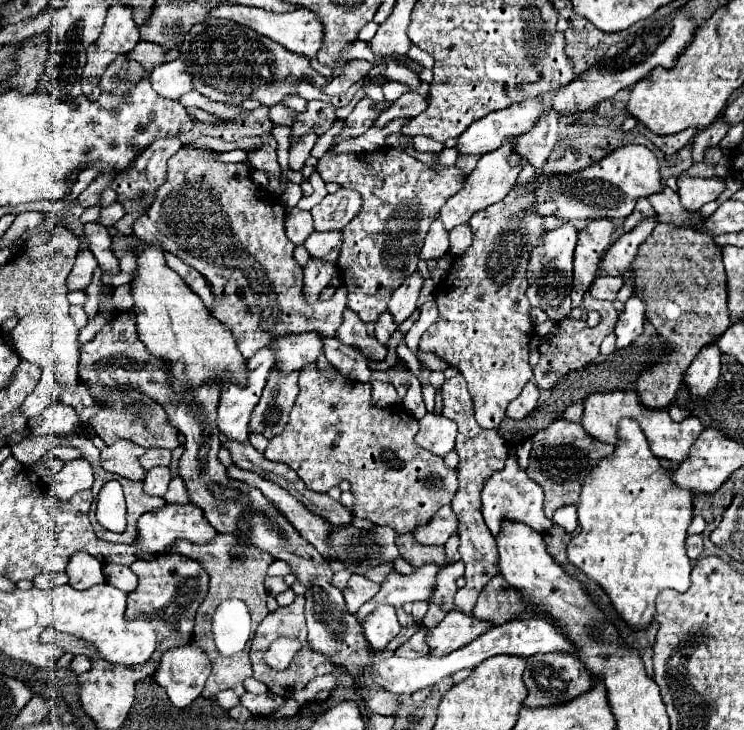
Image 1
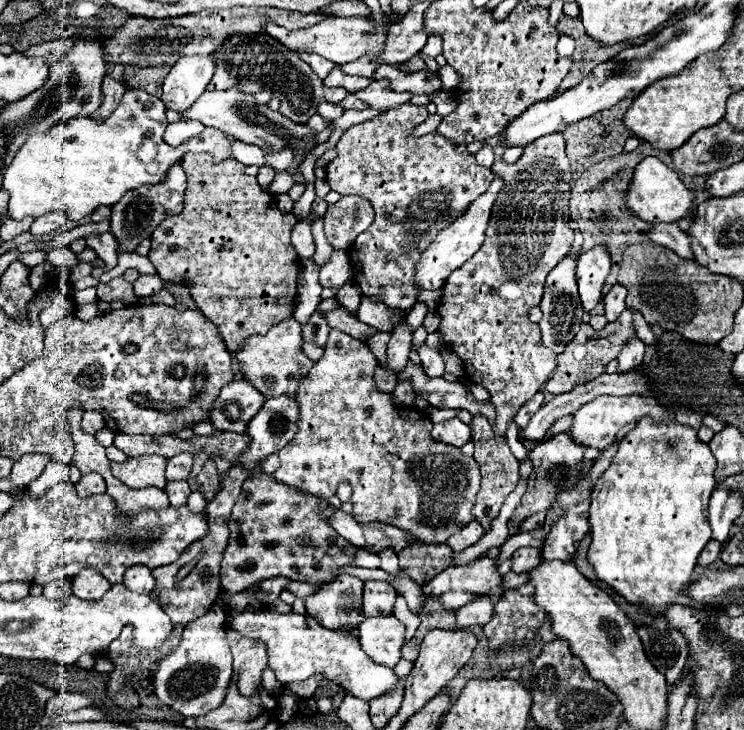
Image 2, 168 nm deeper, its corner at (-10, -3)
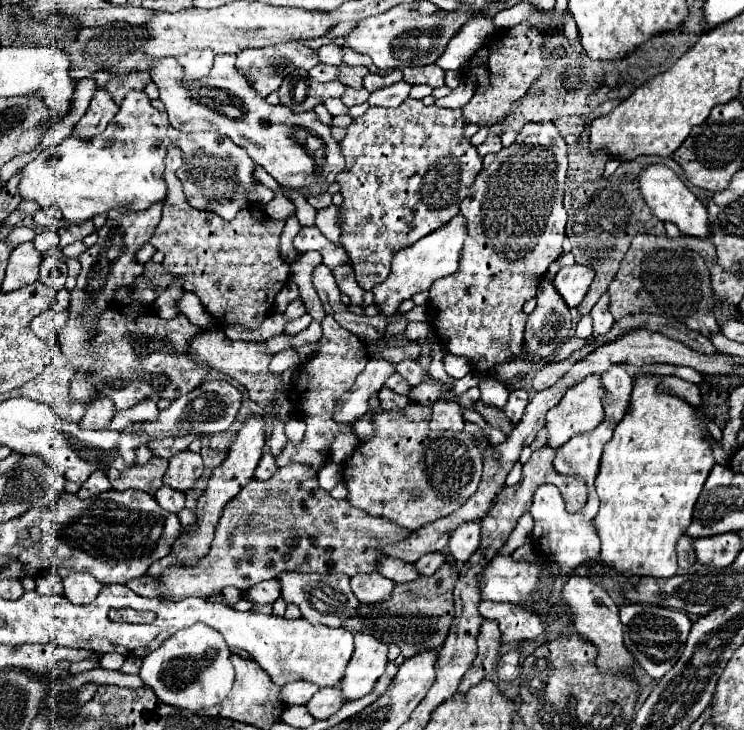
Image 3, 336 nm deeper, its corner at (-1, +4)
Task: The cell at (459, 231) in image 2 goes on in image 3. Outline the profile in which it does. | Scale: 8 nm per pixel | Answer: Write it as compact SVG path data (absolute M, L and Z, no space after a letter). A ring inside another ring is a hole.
M456 215L454 221L450 221L450 225L436 229L434 233L416 241L414 245L398 251L392 261L392 271L388 279L378 283L372 289L374 305L380 309L380 313L396 315L402 301L412 299L420 291L428 291L436 279L452 275L458 269L458 257L460 257L460 249L464 241L466 241L466 221L462 221L462 215Z

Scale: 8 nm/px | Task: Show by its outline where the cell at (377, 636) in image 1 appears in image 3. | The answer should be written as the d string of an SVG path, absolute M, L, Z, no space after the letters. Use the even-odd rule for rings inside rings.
M354 633L354 653L340 681L340 693L346 701L362 699L372 693L376 679L384 673L386 667L386 651L376 637L368 637L366 633Z

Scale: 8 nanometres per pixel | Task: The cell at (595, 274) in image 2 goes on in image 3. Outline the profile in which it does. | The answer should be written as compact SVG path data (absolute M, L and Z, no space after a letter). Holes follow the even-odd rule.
M574 263L572 267L560 269L560 273L554 279L554 289L558 289L558 295L564 299L568 307L578 307L592 283L592 277L594 271Z

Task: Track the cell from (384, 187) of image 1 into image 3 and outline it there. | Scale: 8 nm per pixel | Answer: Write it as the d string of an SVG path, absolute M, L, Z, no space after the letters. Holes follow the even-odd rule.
M406 99L396 109L370 107L348 127L348 135L340 143L346 167L338 175L344 197L338 213L338 225L342 229L340 241L352 259L352 267L362 289L370 291L388 277L396 251L448 225L458 215L460 203L470 193L470 187L482 169L482 157L464 135L466 125L462 109L440 109L436 105L426 107L422 101Z

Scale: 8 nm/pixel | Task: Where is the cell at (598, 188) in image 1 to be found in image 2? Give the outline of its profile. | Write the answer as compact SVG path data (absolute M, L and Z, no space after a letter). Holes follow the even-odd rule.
M647 156L637 164L633 178L629 182L629 190L625 192L625 202L627 202L627 208L637 218L641 218L645 222L653 222L653 224L677 222L677 220L685 218L689 214L689 210L693 208L693 198L691 198L689 190L685 188L685 184L679 180L677 172L653 156Z

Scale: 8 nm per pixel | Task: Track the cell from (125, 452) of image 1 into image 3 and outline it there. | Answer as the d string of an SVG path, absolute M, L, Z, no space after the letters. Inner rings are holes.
M154 457L146 465L134 465L126 471L110 469L106 475L110 479L110 485L114 491L126 491L126 489L138 489L154 497L154 493L162 487L162 477L168 469L168 461Z

